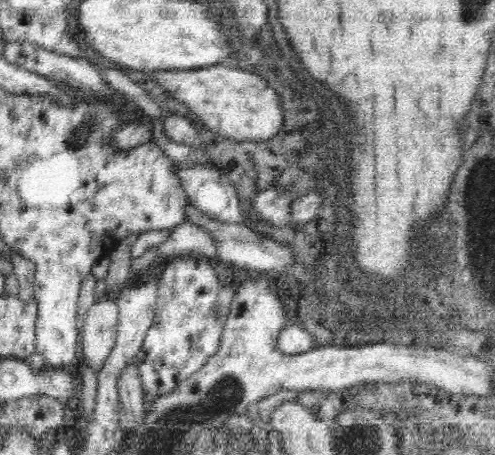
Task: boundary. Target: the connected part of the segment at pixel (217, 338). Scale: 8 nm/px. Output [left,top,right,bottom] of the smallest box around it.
[134,258,224,398]

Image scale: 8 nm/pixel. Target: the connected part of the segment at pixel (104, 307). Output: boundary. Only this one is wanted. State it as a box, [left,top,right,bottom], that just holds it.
[79,298,118,373]

